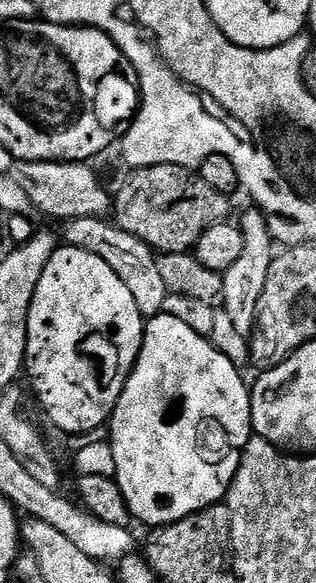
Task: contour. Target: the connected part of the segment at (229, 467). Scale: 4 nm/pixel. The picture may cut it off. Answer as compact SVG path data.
M159 313L157 317L151 317L146 321L146 336L142 338L142 354L138 356L138 362L130 377L126 380L124 391L120 395L118 405L114 408L114 415L108 422L108 442L115 456L116 471L114 480L118 482L120 491L124 495L124 501L128 503L131 518L135 522L143 521L146 527L157 527L159 525L171 525L180 519L184 519L193 513L204 511L208 507L219 504L225 498L230 489L232 479L240 467L242 450L250 442L252 430L250 427L250 390L242 378L243 370L233 365L228 356L222 354L213 344L211 338L201 337L188 323L180 323L180 319L173 318L167 313Z

